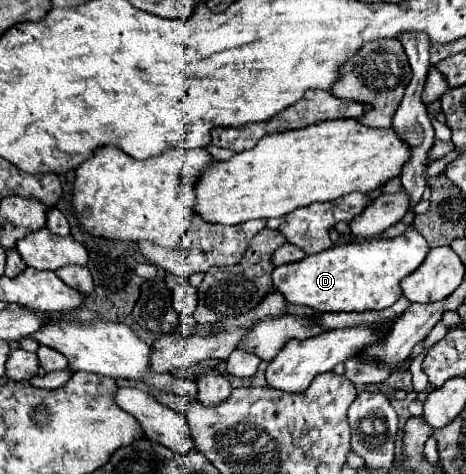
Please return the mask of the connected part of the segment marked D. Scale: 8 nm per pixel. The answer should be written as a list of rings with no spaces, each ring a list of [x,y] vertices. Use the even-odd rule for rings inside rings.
[[[410,227],[410,231],[396,239],[378,241],[352,241],[332,247],[322,253],[306,255],[306,259],[280,265],[272,271],[274,289],[284,295],[292,305],[306,305],[316,313],[340,311],[370,311],[386,309],[402,297],[400,279],[418,269],[426,259],[430,247],[426,239]]]

